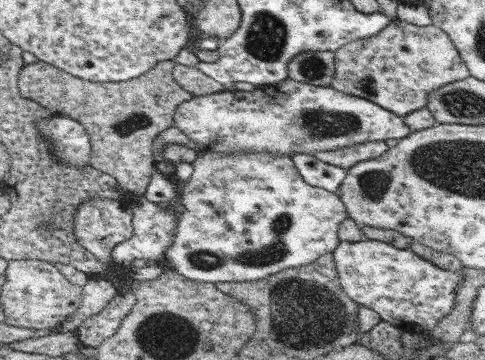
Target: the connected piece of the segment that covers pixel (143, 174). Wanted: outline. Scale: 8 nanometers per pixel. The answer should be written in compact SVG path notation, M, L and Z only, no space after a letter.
M39 61L35 64L26 64L19 76L19 88L23 96L38 101L41 106L48 108L55 115L62 115L81 122L89 134L93 144L93 158L89 166L113 176L119 186L131 190L135 196L147 194L148 186L154 181L155 174L167 169L154 155L154 141L159 135L175 124L175 113L182 102L192 99L195 95L185 91L174 79L176 62L161 61L150 73L124 82L99 83L83 80L61 70L52 64Z

